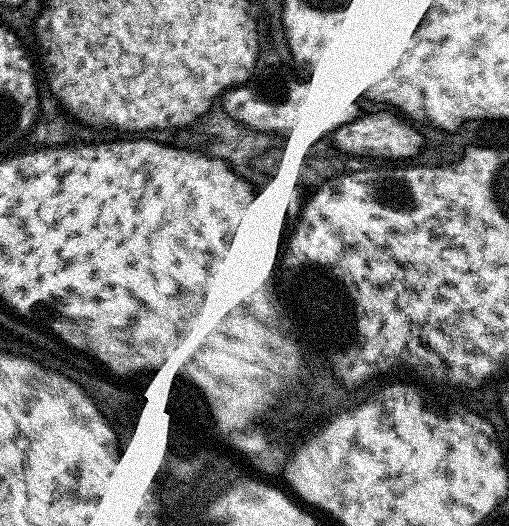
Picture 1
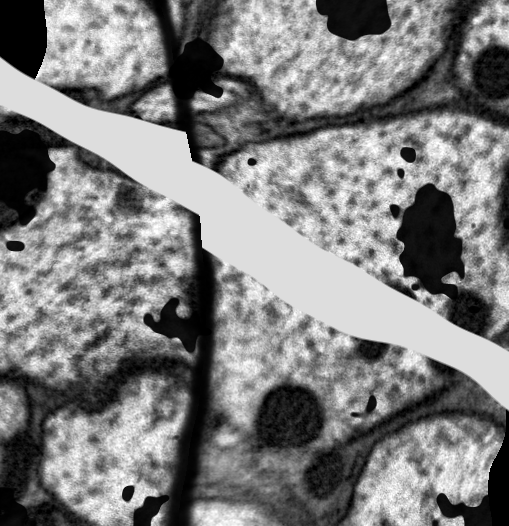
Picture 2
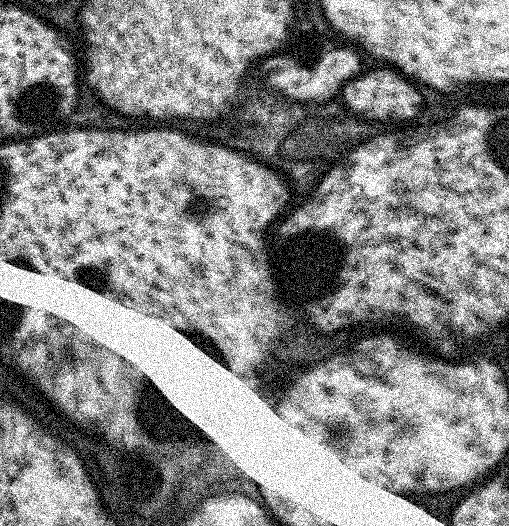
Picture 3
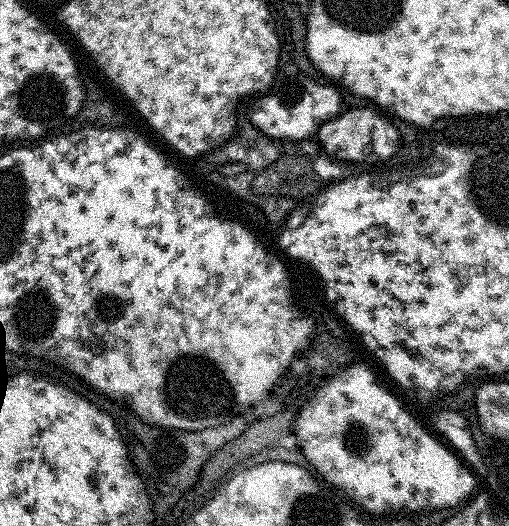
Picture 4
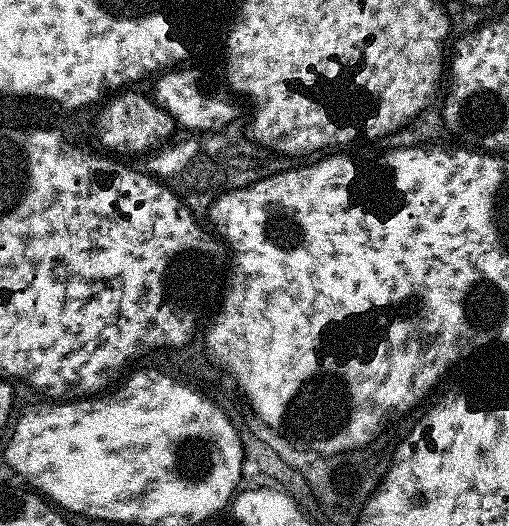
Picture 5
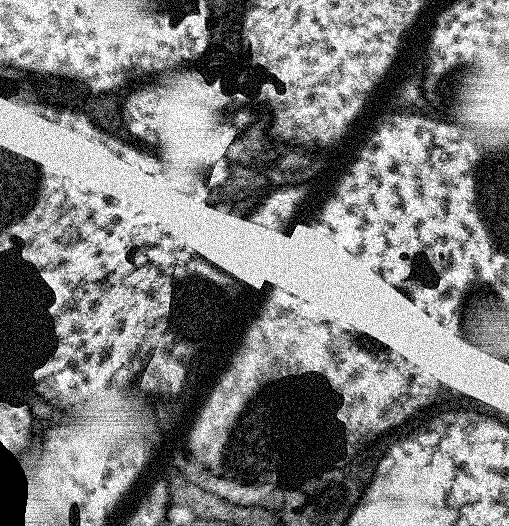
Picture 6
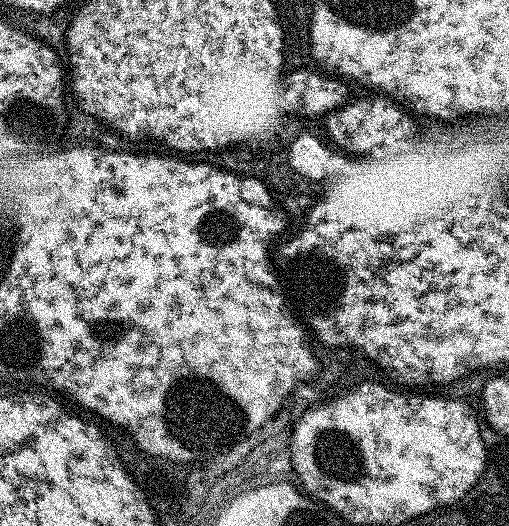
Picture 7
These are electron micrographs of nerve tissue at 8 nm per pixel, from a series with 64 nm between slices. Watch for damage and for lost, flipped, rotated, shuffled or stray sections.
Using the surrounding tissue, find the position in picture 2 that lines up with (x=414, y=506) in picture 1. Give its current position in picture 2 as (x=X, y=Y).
(x=139, y=495)

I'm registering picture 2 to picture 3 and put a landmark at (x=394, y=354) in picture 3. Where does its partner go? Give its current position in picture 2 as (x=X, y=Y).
(x=141, y=399)

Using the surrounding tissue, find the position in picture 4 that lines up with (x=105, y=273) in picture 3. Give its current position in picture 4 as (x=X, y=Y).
(x=121, y=297)

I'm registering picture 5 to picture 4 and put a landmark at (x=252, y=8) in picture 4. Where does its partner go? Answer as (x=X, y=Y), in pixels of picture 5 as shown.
(x=259, y=8)

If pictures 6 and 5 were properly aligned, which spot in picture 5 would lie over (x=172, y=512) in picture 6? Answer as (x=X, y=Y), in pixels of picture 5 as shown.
(x=243, y=472)

